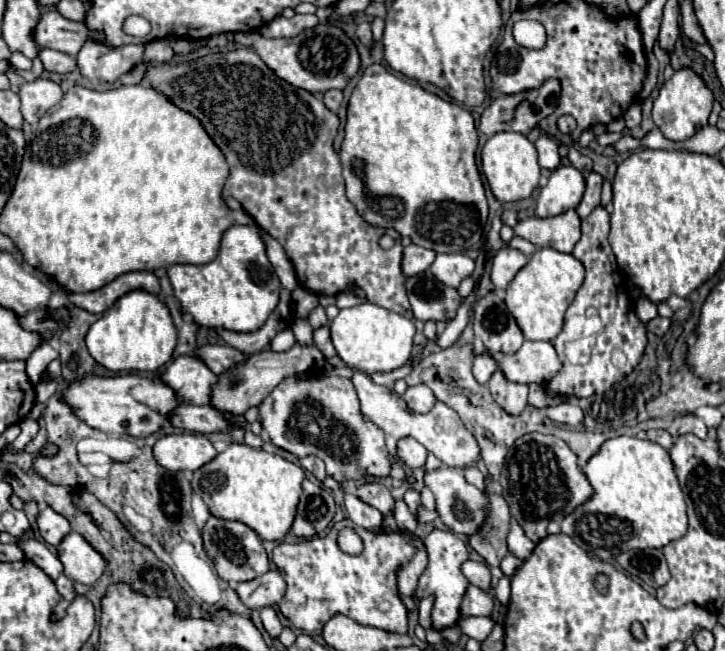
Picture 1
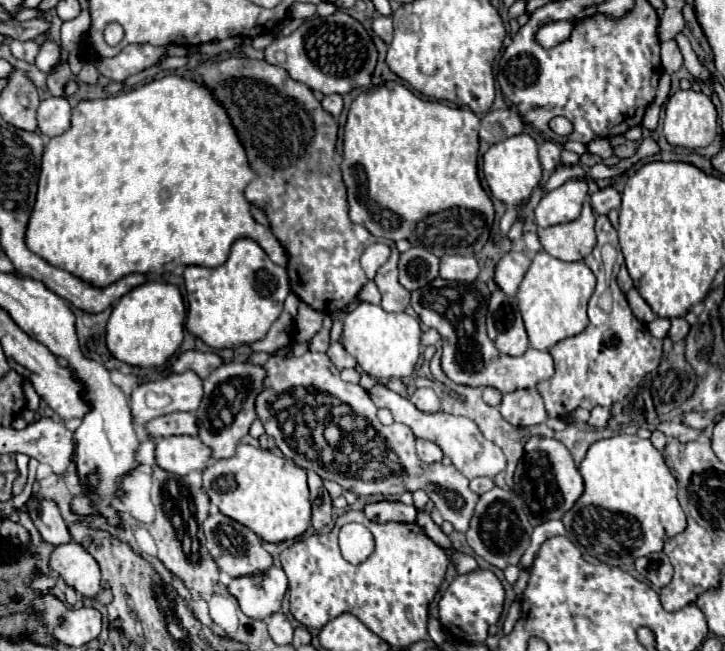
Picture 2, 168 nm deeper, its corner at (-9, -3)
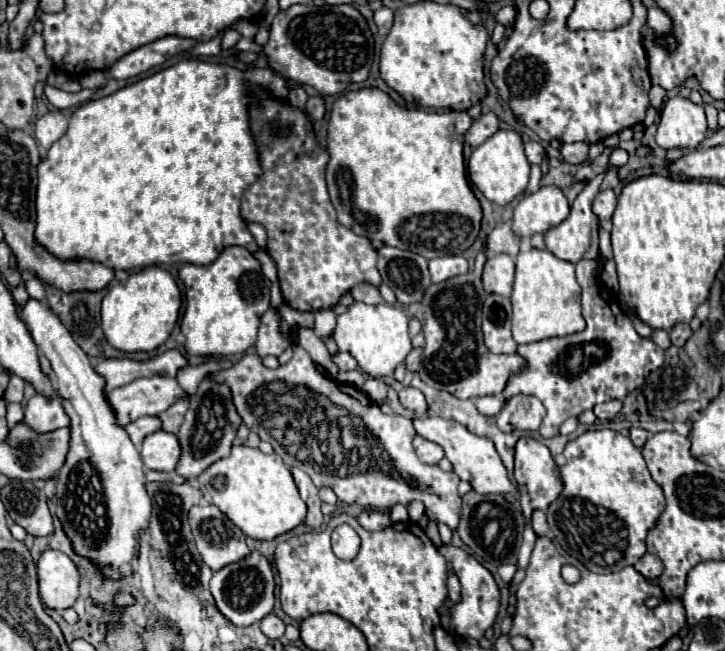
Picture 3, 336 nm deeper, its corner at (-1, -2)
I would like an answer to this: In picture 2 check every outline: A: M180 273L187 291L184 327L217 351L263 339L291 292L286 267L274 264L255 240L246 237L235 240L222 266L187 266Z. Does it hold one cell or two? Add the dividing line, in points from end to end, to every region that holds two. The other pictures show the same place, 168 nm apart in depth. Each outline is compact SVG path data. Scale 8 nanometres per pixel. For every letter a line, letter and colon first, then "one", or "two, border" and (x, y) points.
A: one

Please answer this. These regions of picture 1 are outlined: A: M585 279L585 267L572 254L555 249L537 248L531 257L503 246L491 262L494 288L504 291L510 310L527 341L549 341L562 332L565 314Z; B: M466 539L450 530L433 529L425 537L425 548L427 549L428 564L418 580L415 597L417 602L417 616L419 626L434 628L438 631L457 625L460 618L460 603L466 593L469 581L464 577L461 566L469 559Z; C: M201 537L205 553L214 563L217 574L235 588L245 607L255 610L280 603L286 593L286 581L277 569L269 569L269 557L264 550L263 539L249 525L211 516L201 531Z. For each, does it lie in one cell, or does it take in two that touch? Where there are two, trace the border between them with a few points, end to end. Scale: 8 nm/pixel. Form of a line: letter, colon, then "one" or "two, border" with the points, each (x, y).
A: two, border (529, 258), (515, 273), (504, 291)
B: two, border (418, 599), (427, 595), (434, 597), (430, 611), (433, 627)
C: two, border (269, 570), (249, 580), (237, 582), (233, 586)

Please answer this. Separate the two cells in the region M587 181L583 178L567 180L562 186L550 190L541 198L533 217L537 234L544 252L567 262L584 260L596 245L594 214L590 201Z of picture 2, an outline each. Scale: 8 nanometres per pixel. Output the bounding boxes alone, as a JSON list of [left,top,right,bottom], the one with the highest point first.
[[533,178,589,228],[537,201,596,262]]

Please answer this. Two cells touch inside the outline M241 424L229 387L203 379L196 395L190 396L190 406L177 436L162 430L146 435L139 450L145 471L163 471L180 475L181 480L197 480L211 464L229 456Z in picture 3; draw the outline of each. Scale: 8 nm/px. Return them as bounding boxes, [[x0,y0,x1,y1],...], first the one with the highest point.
[[173,378,241,480],[139,431,179,474]]

